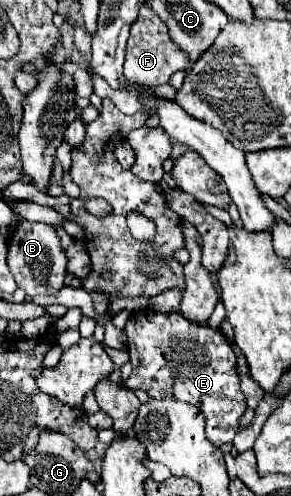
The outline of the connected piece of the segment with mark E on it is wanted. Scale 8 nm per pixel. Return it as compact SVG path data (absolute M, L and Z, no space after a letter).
M148 308L144 312L134 312L124 332L128 336L132 362L132 374L126 380L126 388L144 390L150 398L176 398L198 406L206 418L208 440L214 446L232 442L246 404L240 384L236 384L236 356L224 334L214 328L208 332L208 328L200 326L192 330L192 322L184 316L176 312L156 314Z

